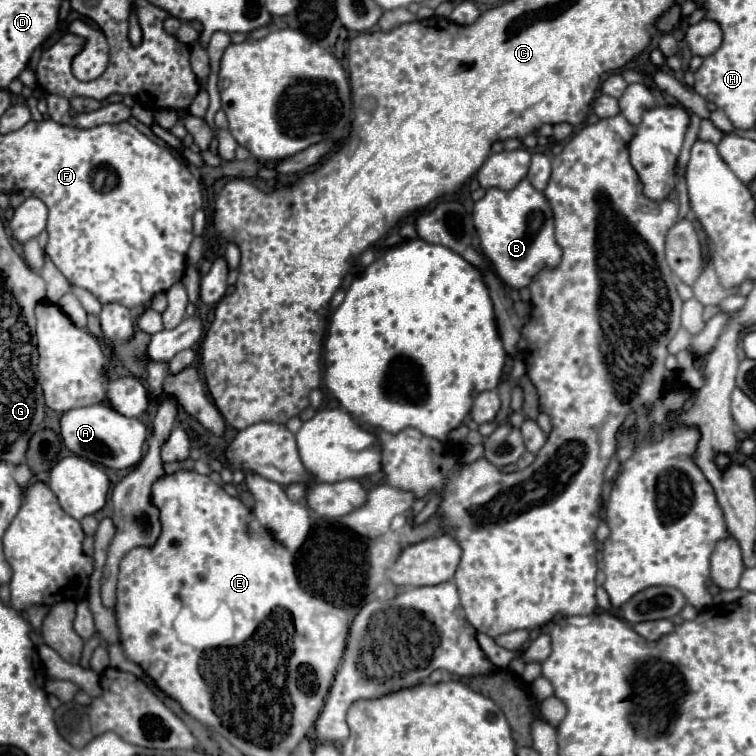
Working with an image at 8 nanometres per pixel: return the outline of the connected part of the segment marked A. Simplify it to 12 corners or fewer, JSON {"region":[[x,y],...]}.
{"region":[[105,405],[61,415],[69,451],[127,469],[147,427]]}

